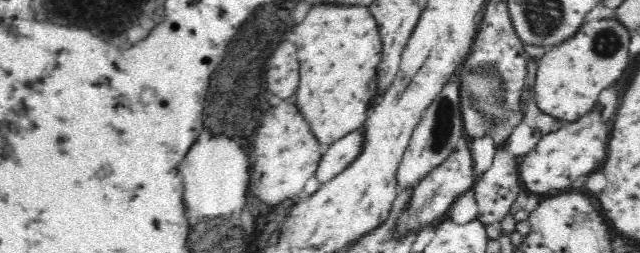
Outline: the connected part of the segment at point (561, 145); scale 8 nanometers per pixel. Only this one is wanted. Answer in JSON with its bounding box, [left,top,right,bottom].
[518,104,609,194]

